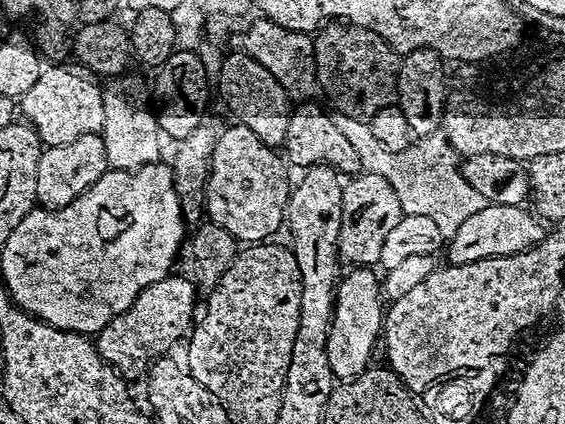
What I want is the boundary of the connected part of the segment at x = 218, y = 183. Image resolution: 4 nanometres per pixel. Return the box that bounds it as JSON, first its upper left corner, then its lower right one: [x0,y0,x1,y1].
[204,126,292,244]

